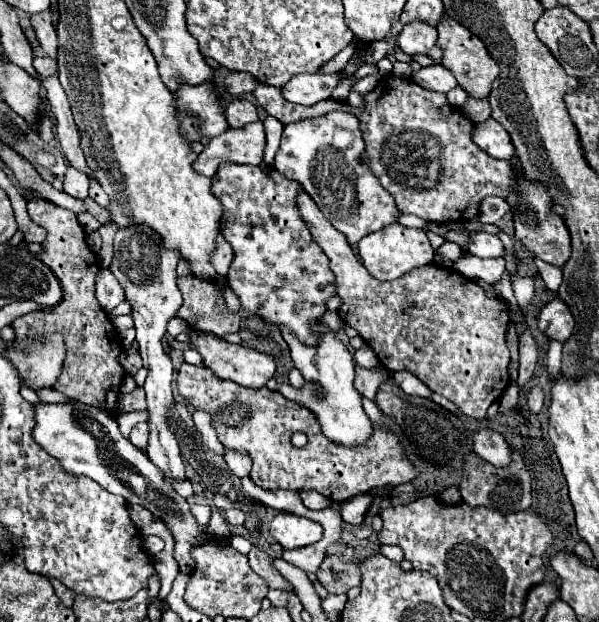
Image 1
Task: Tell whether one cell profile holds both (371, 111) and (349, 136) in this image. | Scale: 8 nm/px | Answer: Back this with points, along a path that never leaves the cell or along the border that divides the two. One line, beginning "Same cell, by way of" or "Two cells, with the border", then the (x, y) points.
Two cells, with the border (334, 112), (341, 110), (352, 113), (352, 116), (359, 120), (362, 138), (365, 142), (365, 150), (361, 155), (362, 161)

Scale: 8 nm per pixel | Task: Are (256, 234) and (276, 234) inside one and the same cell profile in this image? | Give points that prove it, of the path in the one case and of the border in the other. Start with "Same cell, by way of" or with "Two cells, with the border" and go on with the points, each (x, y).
Same cell, by way of (262, 239)

